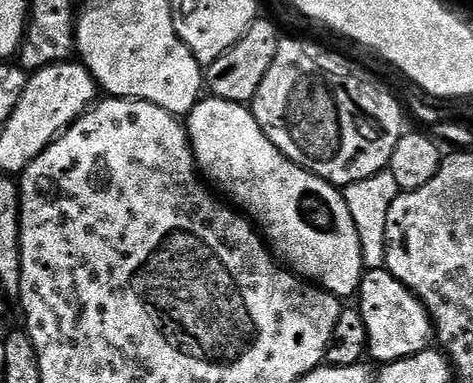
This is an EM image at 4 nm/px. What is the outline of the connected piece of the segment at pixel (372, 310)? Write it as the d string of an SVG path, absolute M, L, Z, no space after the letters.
M385 267L369 269L363 274L356 297L360 299L358 308L368 330L367 354L371 360L374 358L377 364L383 365L431 348L434 322L430 320L430 312L422 306L422 300Z

